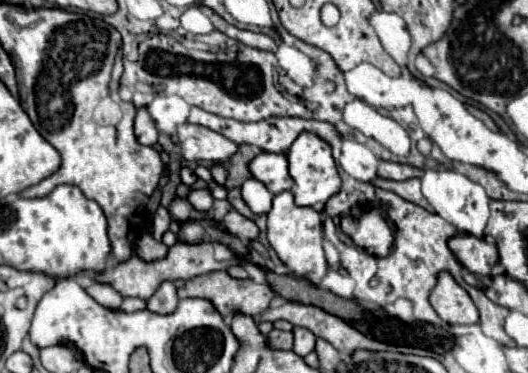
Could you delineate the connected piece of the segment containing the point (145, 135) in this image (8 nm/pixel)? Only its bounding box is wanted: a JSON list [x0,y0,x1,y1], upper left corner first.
[135,108,157,146]

